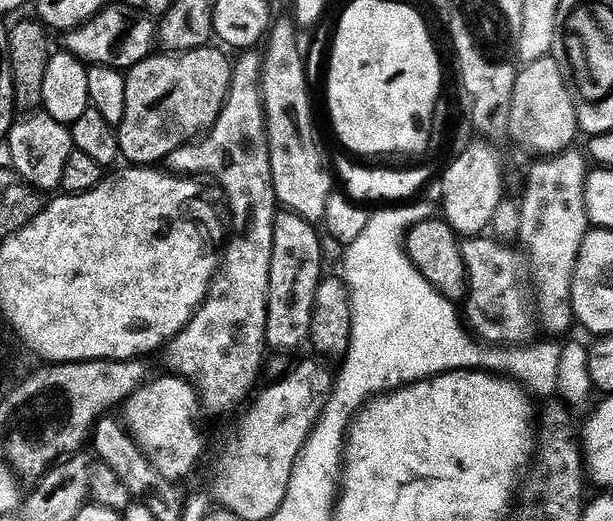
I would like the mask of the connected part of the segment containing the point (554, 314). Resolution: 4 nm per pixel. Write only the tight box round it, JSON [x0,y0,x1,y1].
[517,149,592,337]

